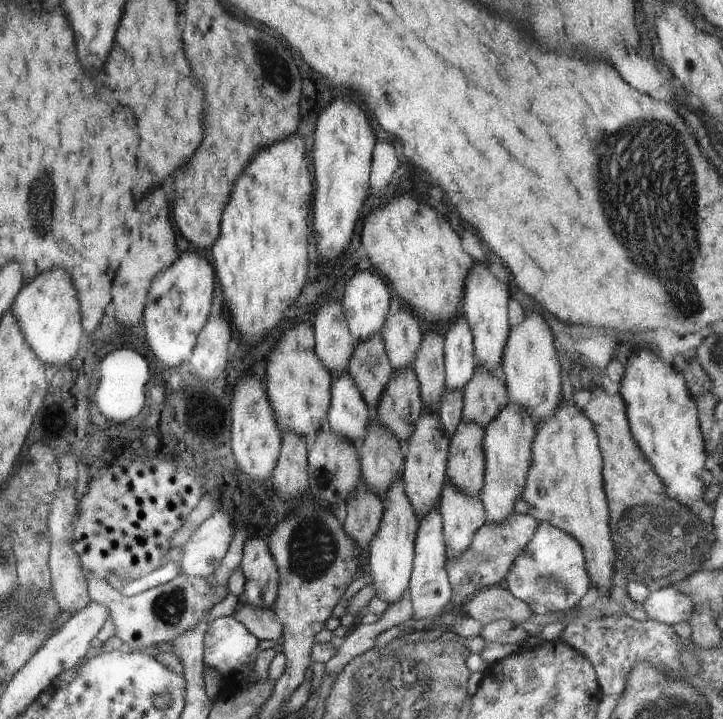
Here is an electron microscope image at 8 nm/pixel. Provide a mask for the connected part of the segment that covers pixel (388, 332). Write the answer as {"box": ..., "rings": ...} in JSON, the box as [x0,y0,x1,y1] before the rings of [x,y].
{"box":[380,306,424,371],"rings":[[[406,306],[388,318],[380,330],[386,354],[394,371],[411,366],[420,350],[424,326],[422,320]]]}

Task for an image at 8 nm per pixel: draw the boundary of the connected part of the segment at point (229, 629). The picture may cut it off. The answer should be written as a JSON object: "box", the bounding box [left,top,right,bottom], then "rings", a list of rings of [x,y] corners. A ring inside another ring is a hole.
{"box":[203,615,259,692],"rings":[[[232,615],[220,616],[213,620],[207,628],[206,638],[203,640],[203,667],[218,672],[221,680],[235,686],[235,692],[248,688],[250,684],[258,682],[255,674],[254,666],[257,660],[259,640],[251,633],[244,624],[234,620]],[[244,664],[248,667],[240,675],[239,671],[244,668]]]}

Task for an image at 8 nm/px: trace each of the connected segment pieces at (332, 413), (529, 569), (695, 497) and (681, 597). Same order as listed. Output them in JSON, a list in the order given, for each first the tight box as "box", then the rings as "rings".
[{"box":[326,372,372,445],"rings":[[[347,372],[332,377],[330,394],[326,425],[332,428],[334,434],[340,434],[357,445],[368,432],[372,410],[364,402],[354,380]]]},{"box":[503,522,592,614],"rings":[[[539,522],[524,552],[514,559],[503,585],[538,614],[569,613],[592,586],[580,542],[572,534],[546,522]]]},{"box":[619,350,707,508],"rings":[[[642,350],[632,356],[625,370],[619,393],[625,402],[631,434],[638,448],[662,478],[666,496],[688,508],[701,506],[704,494],[702,470],[707,461],[706,440],[700,428],[695,400],[686,388],[684,376],[652,350]]]},{"box":[642,585,694,626],"rings":[[[674,585],[661,589],[652,588],[642,606],[649,619],[666,626],[671,626],[676,622],[688,622],[694,612],[694,602]]]}]

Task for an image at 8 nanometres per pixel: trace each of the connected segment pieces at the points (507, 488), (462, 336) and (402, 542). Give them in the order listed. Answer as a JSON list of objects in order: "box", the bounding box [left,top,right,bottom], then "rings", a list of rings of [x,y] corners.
[{"box":[478,401,537,524],"rings":[[[508,401],[495,420],[484,429],[485,475],[483,489],[478,497],[486,510],[486,522],[500,524],[514,512],[514,504],[522,498],[528,468],[532,462],[532,442],[537,424],[530,414],[526,414],[526,410]]]},{"box":[445,312,478,392],"rings":[[[462,312],[460,317],[451,321],[445,333],[445,386],[450,392],[463,392],[478,367],[474,356],[473,334],[466,318],[462,318]]]},{"box":[367,474,419,605],"rings":[[[398,474],[398,478],[392,482],[388,492],[384,494],[383,505],[382,520],[380,520],[376,536],[370,542],[367,560],[369,572],[372,574],[371,583],[376,592],[375,596],[391,605],[396,604],[408,590],[413,568],[416,530],[419,524],[419,518],[406,496],[401,474]]]}]

